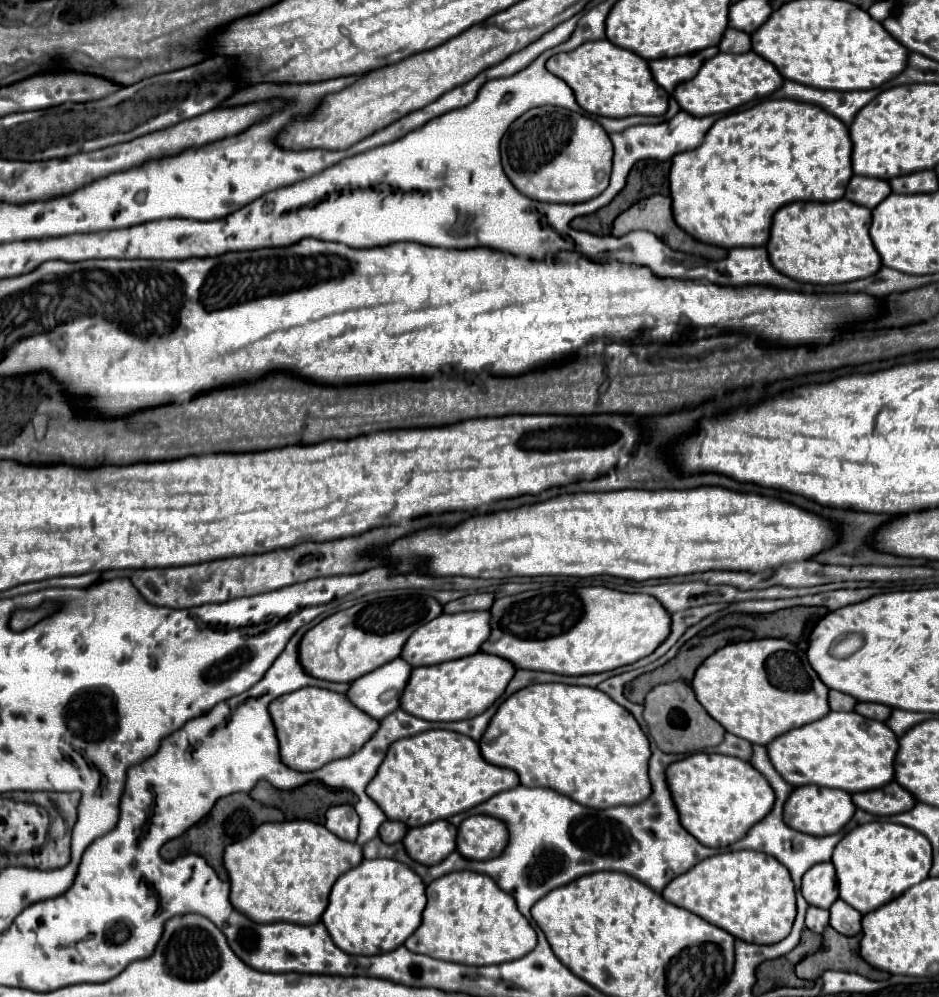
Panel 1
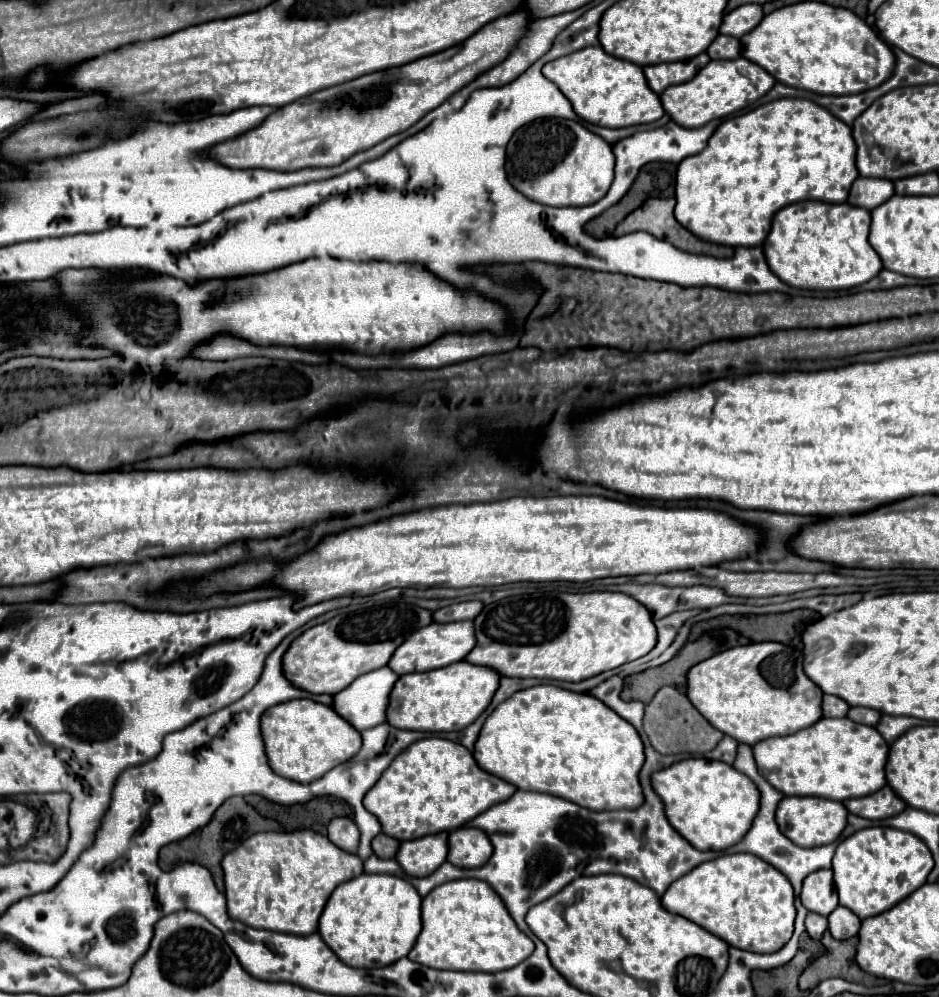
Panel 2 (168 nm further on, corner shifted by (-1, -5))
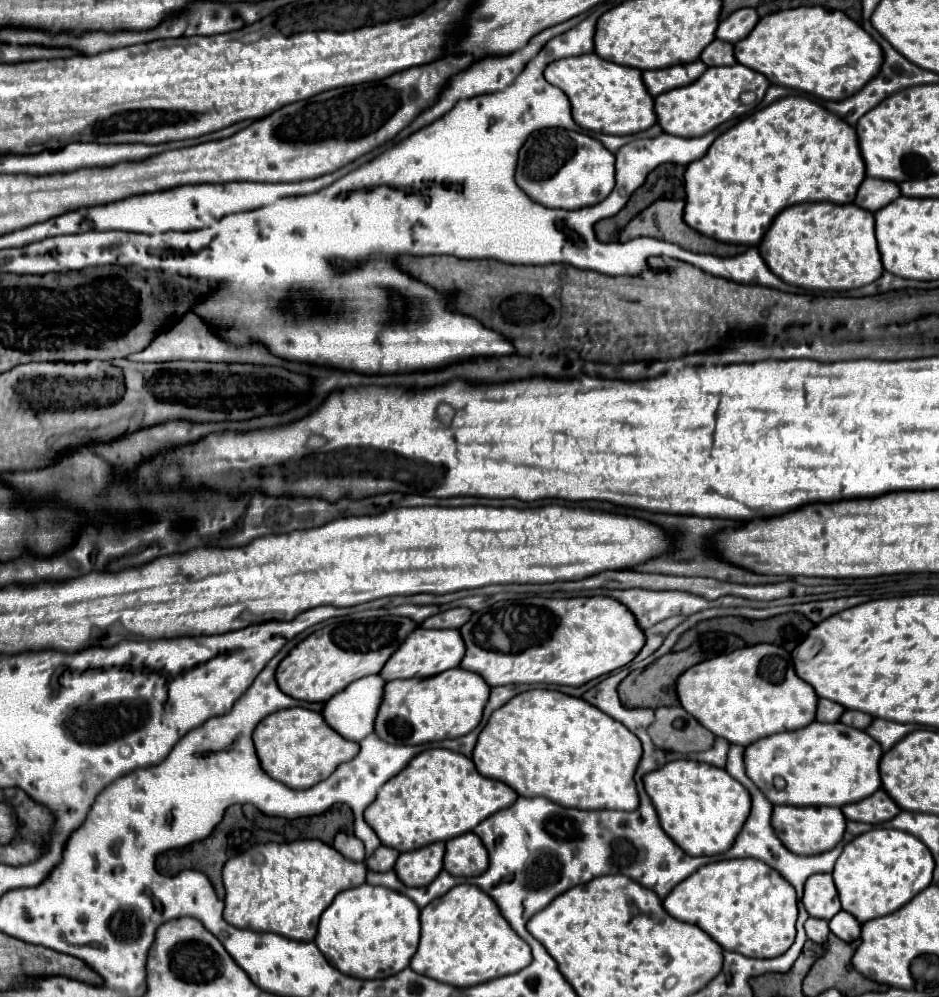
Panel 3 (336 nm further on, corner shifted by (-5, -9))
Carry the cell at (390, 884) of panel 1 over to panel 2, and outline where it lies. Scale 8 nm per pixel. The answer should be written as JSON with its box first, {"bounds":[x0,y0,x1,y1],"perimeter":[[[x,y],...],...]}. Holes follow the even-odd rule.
{"bounds":[318,874,422,968],"perimeter":[[[360,874],[344,884],[340,884],[332,896],[328,898],[324,912],[320,916],[320,926],[318,926],[318,934],[322,936],[322,940],[336,952],[336,956],[354,968],[380,968],[380,966],[388,966],[400,958],[404,958],[410,948],[414,946],[420,928],[422,928],[422,896],[418,896],[418,892],[414,892],[414,886],[398,876],[392,874]]]}

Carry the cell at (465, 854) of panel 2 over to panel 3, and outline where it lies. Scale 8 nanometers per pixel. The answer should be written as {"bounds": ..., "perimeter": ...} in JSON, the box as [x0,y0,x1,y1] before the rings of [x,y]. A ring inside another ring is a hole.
{"bounds":[444,832,488,876],"perimeter":[[[468,832],[446,842],[444,870],[452,876],[480,876],[488,868],[488,852],[482,840]]]}

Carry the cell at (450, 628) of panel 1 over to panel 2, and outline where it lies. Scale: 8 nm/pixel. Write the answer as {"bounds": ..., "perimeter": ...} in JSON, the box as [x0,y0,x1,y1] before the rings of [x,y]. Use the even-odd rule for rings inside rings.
{"bounds":[388,620,474,676],"perimeter":[[[470,620],[450,622],[450,624],[432,622],[430,626],[420,628],[410,638],[406,638],[406,642],[390,658],[388,666],[400,676],[410,672],[428,672],[428,670],[436,670],[436,668],[464,660],[470,648],[474,648],[474,624]]]}

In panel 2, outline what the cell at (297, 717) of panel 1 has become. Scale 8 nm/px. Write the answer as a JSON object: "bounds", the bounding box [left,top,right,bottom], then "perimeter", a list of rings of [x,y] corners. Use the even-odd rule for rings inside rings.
{"bounds":[262,698,362,782],"perimeter":[[[310,698],[290,700],[290,702],[282,702],[282,704],[268,708],[262,714],[262,736],[264,736],[266,754],[268,754],[272,770],[278,776],[290,778],[294,782],[314,782],[314,780],[322,778],[330,768],[354,758],[362,746],[360,732],[352,724],[348,724],[348,720],[338,716],[334,708],[320,704],[320,702],[314,702]]]}

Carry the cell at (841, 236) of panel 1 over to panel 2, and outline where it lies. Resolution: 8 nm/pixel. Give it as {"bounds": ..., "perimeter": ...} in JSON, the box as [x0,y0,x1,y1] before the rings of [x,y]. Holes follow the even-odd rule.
{"bounds":[764,200,882,290],"perimeter":[[[804,200],[784,206],[772,222],[772,230],[764,242],[764,256],[770,270],[788,286],[804,290],[848,290],[872,280],[882,270],[882,260],[868,244],[870,212],[864,208],[854,208],[850,204],[830,204]]]}

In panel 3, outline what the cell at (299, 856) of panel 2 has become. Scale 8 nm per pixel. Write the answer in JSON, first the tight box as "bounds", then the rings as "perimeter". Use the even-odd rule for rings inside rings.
{"bounds":[224,840,366,942],"perimeter":[[[296,840],[288,844],[256,844],[250,850],[246,850],[240,856],[230,858],[224,864],[224,920],[238,928],[248,928],[256,932],[274,932],[292,940],[312,942],[318,930],[320,914],[330,906],[336,894],[348,888],[356,888],[364,884],[366,880],[366,866],[362,862],[346,860],[342,854],[338,854],[334,848],[326,846],[320,840]]]}

